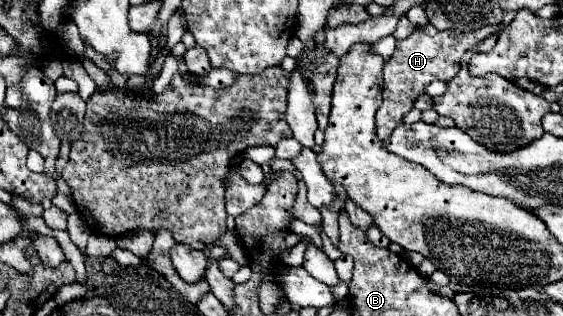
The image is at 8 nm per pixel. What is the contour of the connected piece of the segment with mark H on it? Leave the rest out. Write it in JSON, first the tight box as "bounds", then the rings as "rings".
{"bounds":[377,25,505,141],"rings":[[[433,25],[415,29],[407,39],[397,41],[397,49],[391,55],[391,59],[383,67],[383,105],[377,111],[377,137],[383,141],[389,137],[389,133],[401,123],[403,115],[409,113],[413,107],[413,101],[417,95],[423,93],[425,85],[431,83],[433,79],[453,79],[457,75],[459,63],[467,49],[473,49],[477,43],[481,43],[487,35],[497,33],[505,29],[505,25],[495,25],[495,27],[481,27],[477,31],[437,31]]]}

